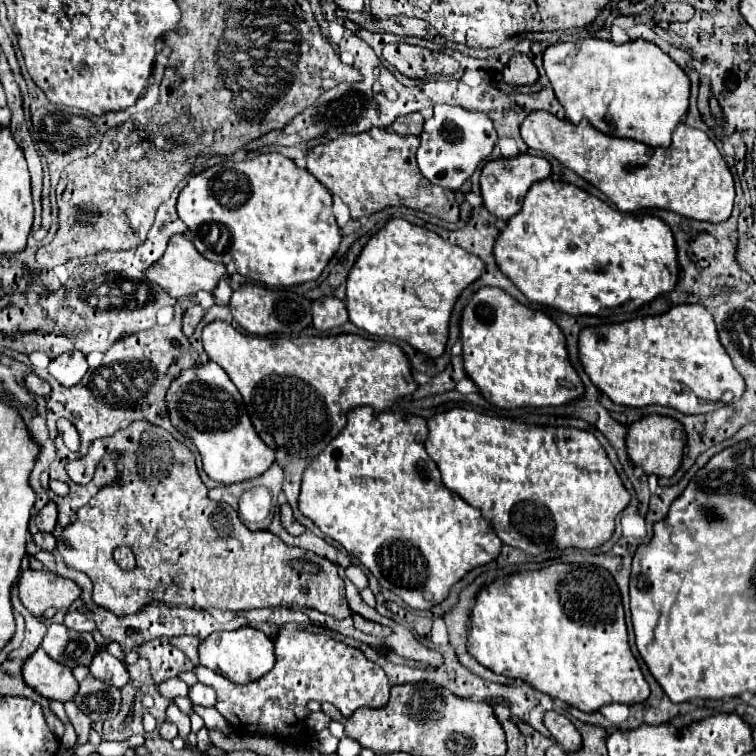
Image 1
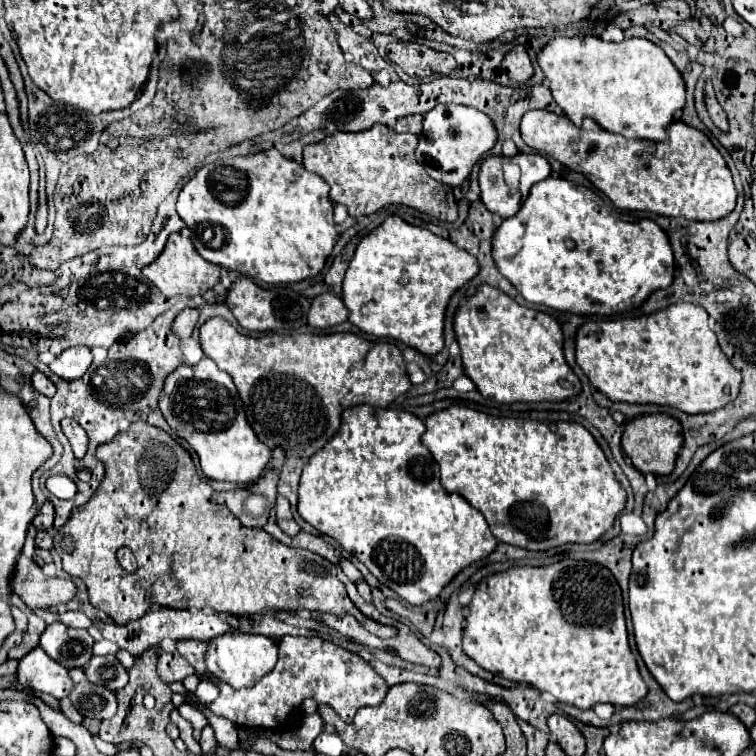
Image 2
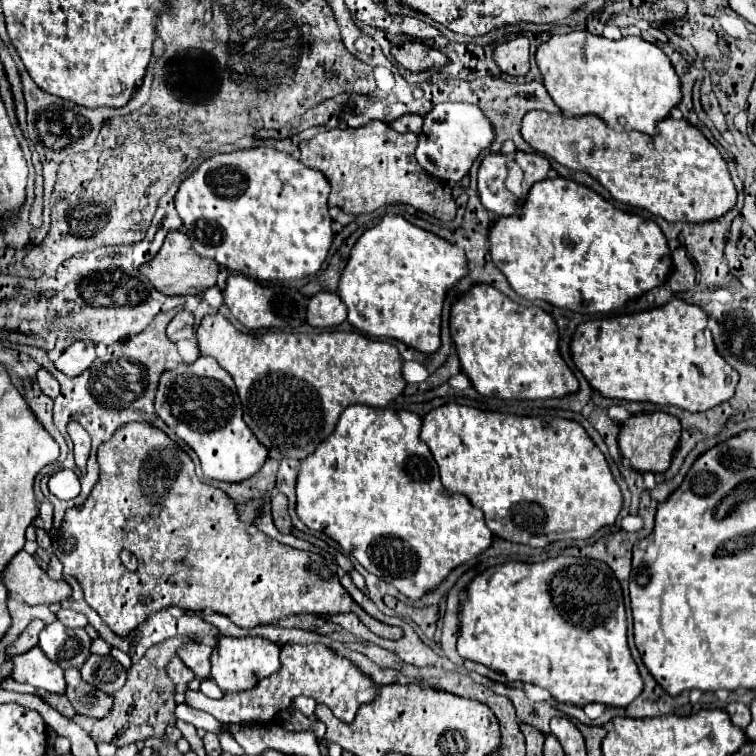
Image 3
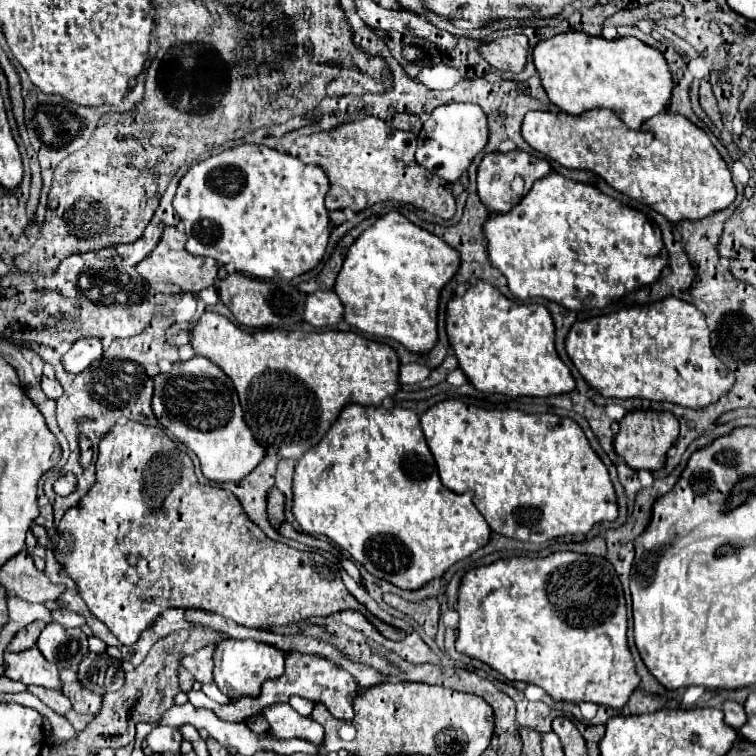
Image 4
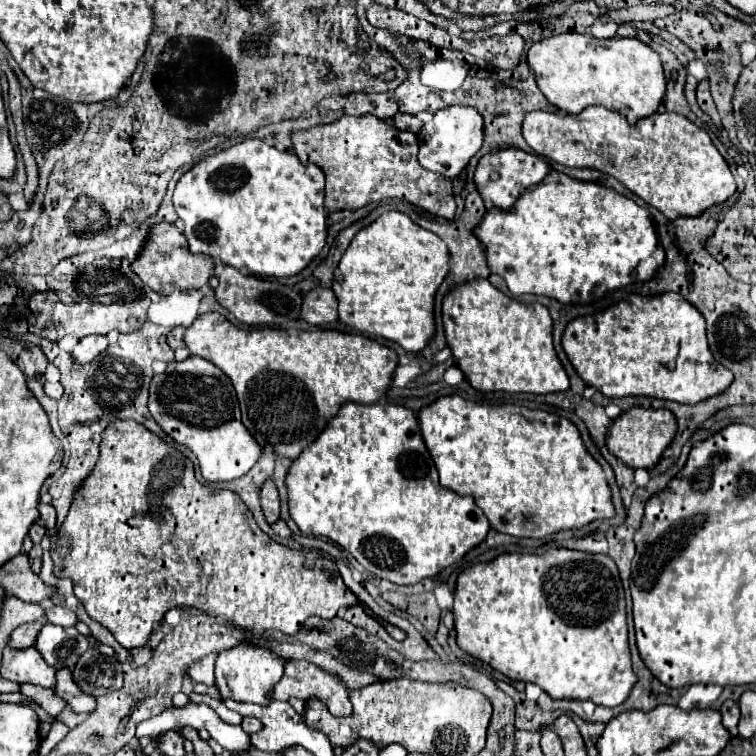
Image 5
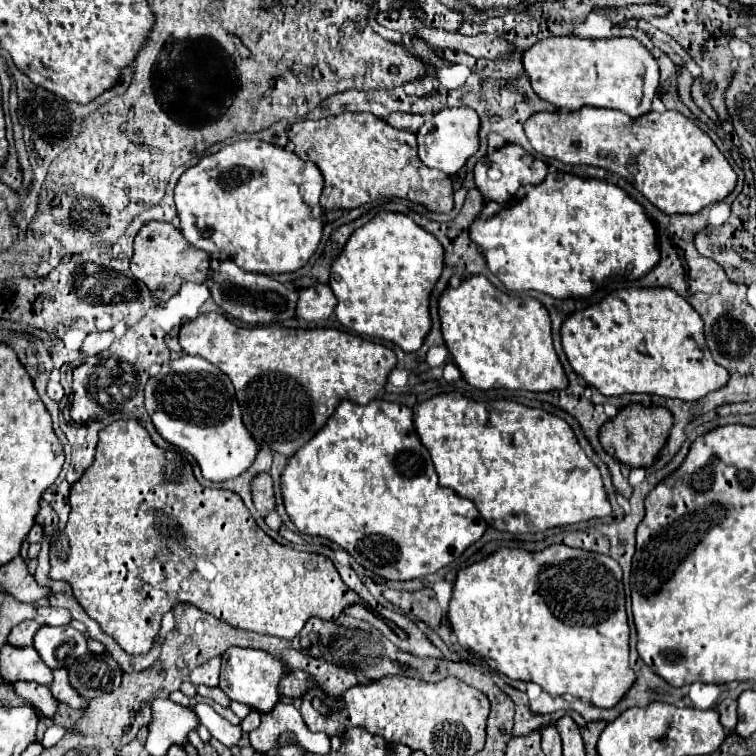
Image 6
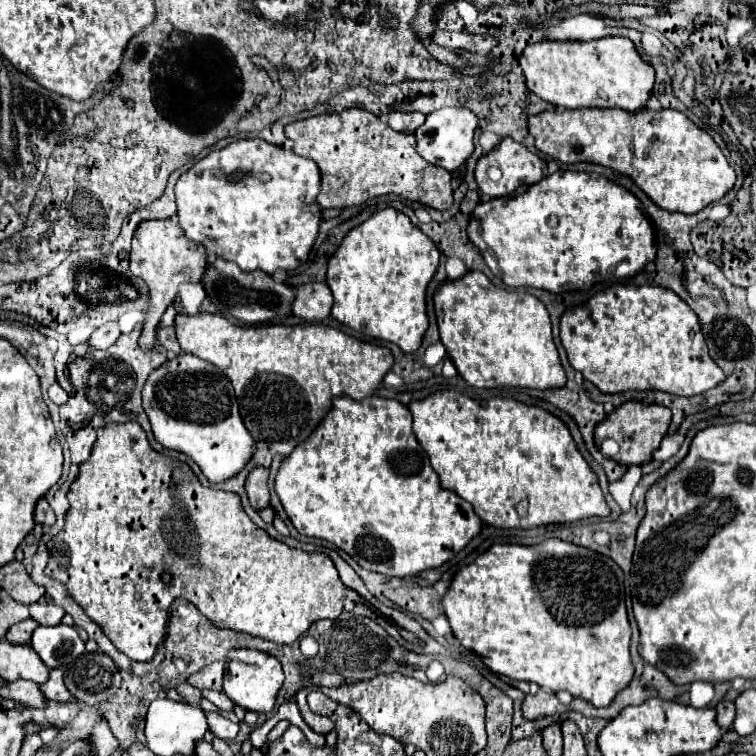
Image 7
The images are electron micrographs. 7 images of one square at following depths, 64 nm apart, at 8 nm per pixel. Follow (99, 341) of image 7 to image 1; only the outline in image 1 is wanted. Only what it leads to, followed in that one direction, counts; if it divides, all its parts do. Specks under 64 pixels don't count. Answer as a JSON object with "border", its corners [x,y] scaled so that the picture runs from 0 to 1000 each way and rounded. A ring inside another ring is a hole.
{"border":[[[93,466],[71,474],[63,484],[69,500],[74,500],[82,511],[101,511],[116,489],[114,471],[108,466]]]}

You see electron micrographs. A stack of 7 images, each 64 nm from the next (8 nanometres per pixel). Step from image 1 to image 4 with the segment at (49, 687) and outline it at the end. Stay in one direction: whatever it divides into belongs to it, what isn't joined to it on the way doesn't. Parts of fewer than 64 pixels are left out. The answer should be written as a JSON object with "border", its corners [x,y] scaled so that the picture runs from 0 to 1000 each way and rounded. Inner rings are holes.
{"border":[[[37,857],[32,862],[8,862],[8,894],[32,905],[48,905],[69,913],[79,913],[79,886],[63,876],[50,857]]]}

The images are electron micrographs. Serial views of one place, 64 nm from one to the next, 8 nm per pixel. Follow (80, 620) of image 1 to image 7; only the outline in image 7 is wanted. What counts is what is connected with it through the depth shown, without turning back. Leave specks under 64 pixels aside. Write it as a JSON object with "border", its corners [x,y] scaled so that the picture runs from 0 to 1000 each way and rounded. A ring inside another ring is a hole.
{"border":[[[40,799],[40,815],[56,828],[74,828],[85,817],[85,807],[69,799]]]}

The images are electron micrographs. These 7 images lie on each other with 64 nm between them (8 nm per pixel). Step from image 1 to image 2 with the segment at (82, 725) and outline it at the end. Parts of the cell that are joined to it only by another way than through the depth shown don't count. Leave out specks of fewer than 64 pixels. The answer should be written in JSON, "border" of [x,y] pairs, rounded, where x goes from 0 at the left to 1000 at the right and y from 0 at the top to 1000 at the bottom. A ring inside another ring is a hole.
{"border":[[[90,923],[82,926],[82,944],[85,944],[87,950],[93,950],[98,958],[108,958],[108,955],[111,955],[111,947],[95,934],[95,929],[93,929]]]}

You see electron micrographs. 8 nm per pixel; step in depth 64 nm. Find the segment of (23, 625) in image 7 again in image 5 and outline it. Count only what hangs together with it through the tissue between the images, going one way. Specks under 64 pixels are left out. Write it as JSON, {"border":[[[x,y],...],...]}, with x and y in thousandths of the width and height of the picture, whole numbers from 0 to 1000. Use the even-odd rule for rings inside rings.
{"border":[[[40,823],[40,825],[34,825],[34,828],[21,831],[21,833],[16,836],[16,844],[13,844],[11,854],[13,854],[13,857],[24,857],[24,860],[45,854],[48,841],[50,841],[50,836],[56,833],[56,828],[58,828],[58,823]]]}

